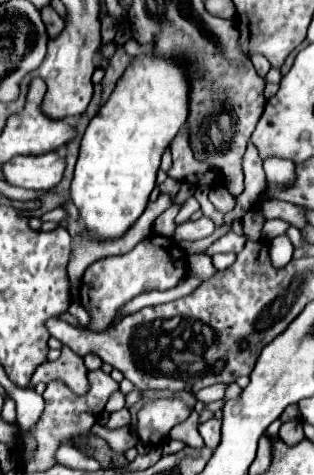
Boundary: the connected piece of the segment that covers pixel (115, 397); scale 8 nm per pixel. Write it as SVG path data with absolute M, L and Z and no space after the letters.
M116 390L116 392L110 396L108 404L106 404L106 412L112 414L112 412L116 412L116 410L122 410L124 404L126 404L126 396L124 396L120 390Z

